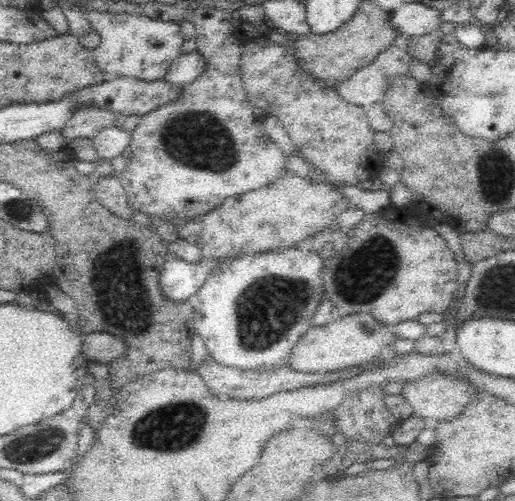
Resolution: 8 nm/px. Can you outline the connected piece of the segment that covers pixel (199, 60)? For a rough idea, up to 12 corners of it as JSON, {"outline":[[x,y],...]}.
{"outline":[[197,51],[181,54],[163,81],[184,86],[203,75],[208,63]]}

